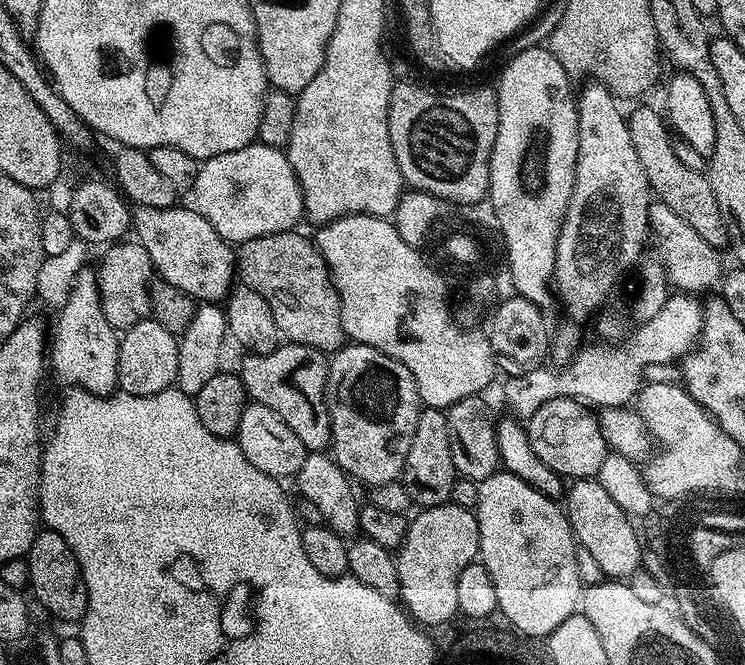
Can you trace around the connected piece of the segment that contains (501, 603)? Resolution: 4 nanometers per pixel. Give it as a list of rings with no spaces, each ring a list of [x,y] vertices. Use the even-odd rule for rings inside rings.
[[[497,470],[491,476],[487,476],[485,480],[479,481],[479,485],[478,502],[474,509],[476,521],[478,522],[478,534],[480,535],[480,554],[478,560],[490,574],[490,582],[494,582],[494,594],[498,594],[496,606],[499,615],[505,616],[514,627],[522,630],[522,634],[533,638],[546,638],[555,628],[562,626],[562,622],[566,622],[566,618],[577,615],[578,609],[582,604],[582,583],[578,576],[577,559],[575,557],[578,545],[575,536],[572,534],[572,526],[568,523],[565,509],[561,505],[559,508],[556,505],[559,503],[553,497],[543,496],[541,492],[534,490],[534,486],[522,482],[522,478],[518,478],[513,472]]]

